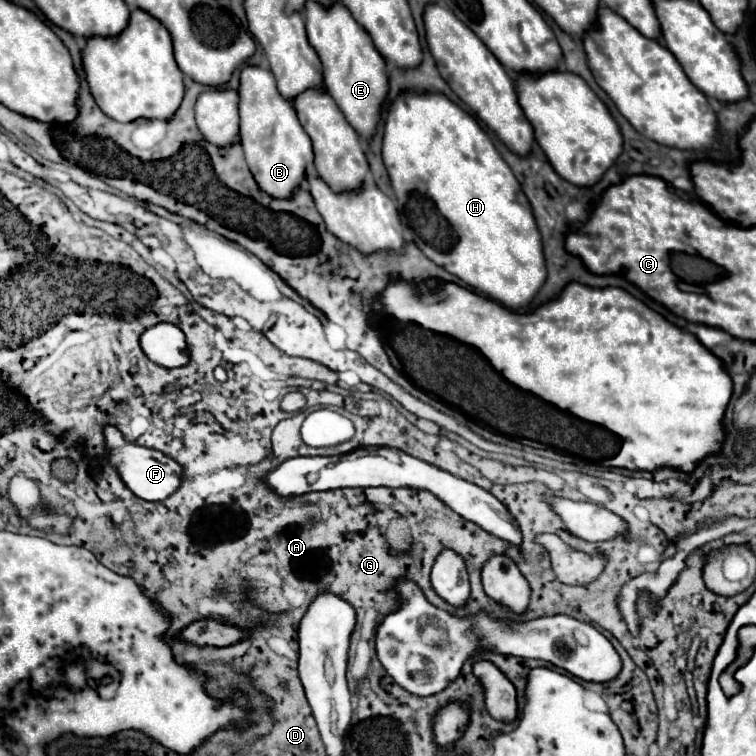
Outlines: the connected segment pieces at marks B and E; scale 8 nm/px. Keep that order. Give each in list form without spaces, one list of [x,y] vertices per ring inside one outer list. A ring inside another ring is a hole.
[[[244,67],[240,75],[240,143],[258,187],[276,199],[290,199],[314,163],[310,137],[304,133],[294,107],[278,89],[272,73]]]
[[[308,1],[304,13],[310,45],[316,49],[324,67],[324,85],[328,95],[336,101],[354,131],[362,139],[370,141],[376,133],[378,121],[382,117],[382,103],[390,89],[382,55],[374,49],[368,33],[364,33],[364,29],[354,21],[342,3],[334,1],[330,9],[324,9],[320,3]]]

